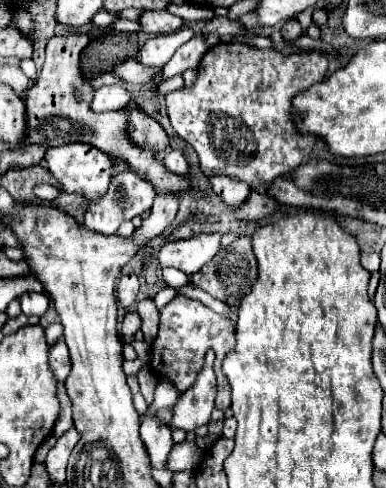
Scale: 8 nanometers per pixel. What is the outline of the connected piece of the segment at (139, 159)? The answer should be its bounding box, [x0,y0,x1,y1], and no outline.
[24,30,196,194]

